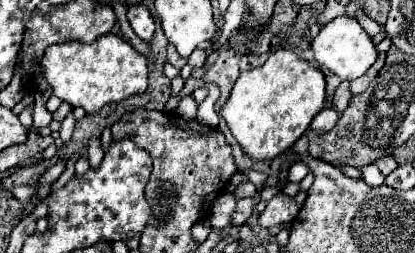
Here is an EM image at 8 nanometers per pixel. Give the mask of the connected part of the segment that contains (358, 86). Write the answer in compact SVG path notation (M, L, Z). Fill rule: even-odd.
M377 55L377 61L371 65L371 69L367 69L367 73L363 75L363 77L359 77L359 79L355 79L353 83L351 83L351 93L353 95L357 95L357 93L363 93L365 89L367 89L367 85L375 79L375 75L379 73L379 69L383 67L383 63L385 63L385 55Z

